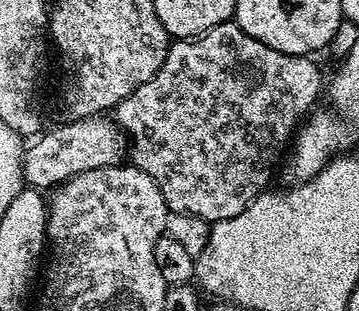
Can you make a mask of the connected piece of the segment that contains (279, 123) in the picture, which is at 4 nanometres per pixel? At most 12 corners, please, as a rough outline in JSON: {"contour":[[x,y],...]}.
{"contour":[[235,22],[175,44],[177,88],[115,109],[169,210],[268,184],[322,95],[312,55]]}

